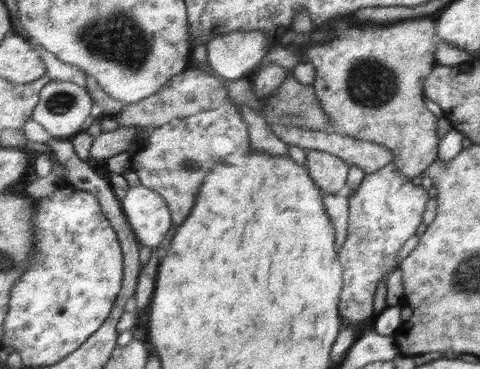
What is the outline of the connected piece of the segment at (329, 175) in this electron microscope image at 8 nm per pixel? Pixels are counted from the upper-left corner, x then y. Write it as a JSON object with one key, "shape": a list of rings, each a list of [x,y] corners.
{"shape":[[[307,150],[306,167],[316,187],[324,195],[337,194],[346,185],[349,164],[338,156],[318,150]]]}

